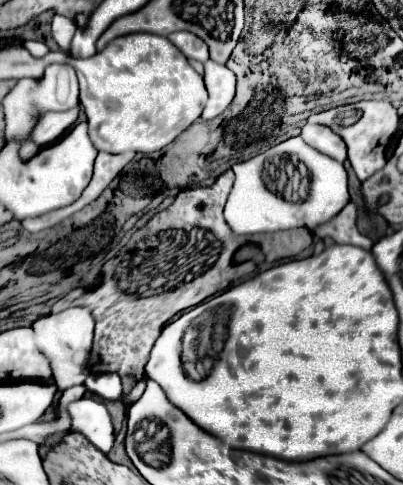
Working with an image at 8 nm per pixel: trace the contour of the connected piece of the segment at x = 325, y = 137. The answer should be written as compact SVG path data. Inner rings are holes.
M306 123L302 127L300 137L310 147L314 147L316 151L320 151L320 153L324 153L324 155L328 155L328 157L332 157L332 159L336 159L340 163L346 161L346 145L344 145L344 141L336 133L332 133L332 129L324 127L324 125Z

